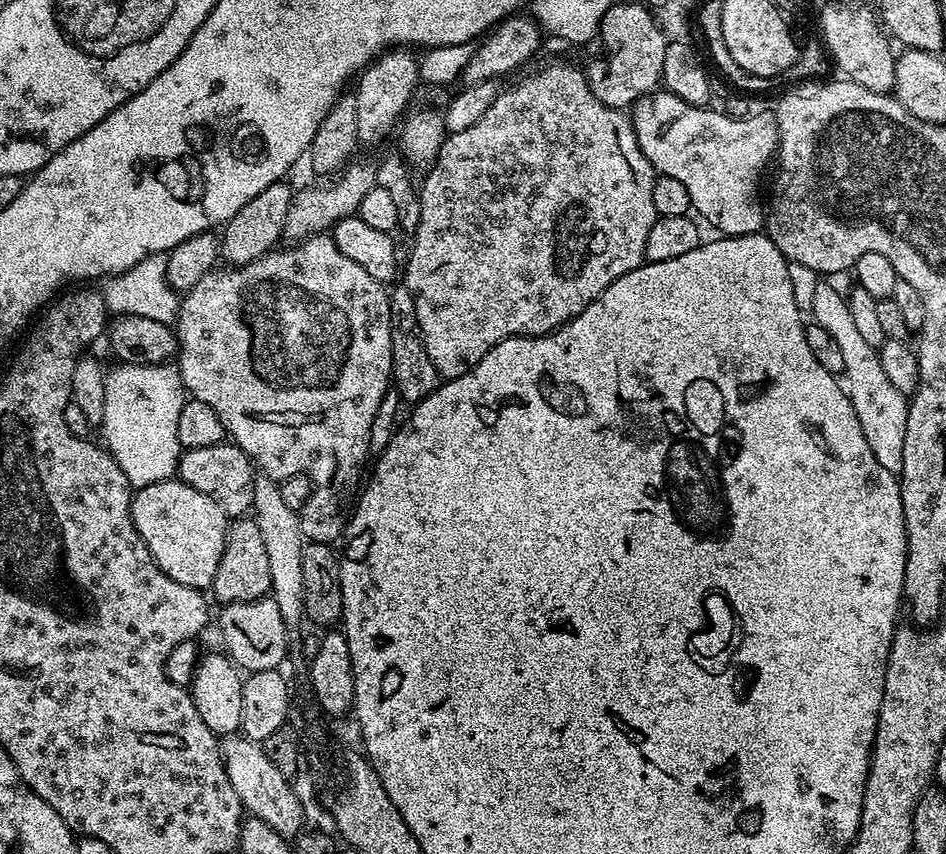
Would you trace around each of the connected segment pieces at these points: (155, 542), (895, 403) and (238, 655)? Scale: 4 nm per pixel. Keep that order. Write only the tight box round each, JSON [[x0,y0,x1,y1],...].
[[132,478,230,590],[812,284,908,466],[220,595,290,673]]

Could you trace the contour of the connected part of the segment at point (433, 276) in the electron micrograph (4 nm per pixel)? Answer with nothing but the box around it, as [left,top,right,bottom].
[406,64,658,380]

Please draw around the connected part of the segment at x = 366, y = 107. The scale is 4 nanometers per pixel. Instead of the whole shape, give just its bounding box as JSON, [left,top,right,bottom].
[354,49,420,144]

